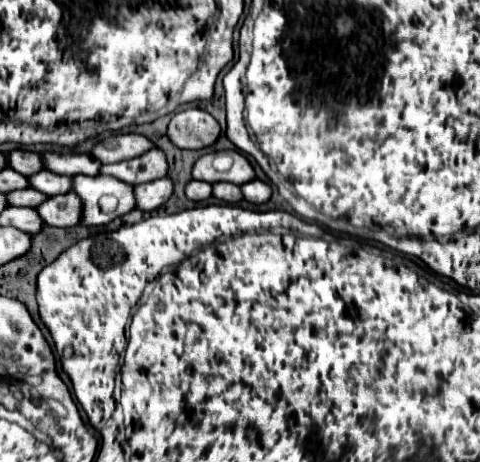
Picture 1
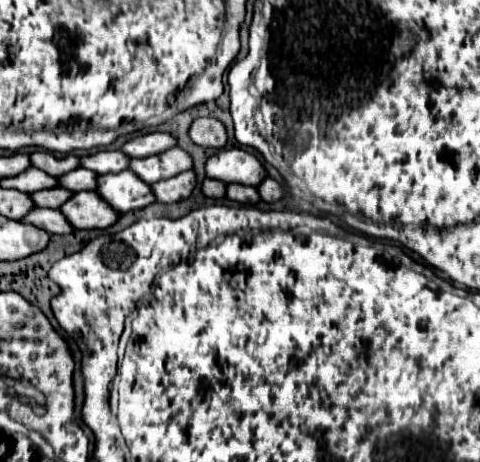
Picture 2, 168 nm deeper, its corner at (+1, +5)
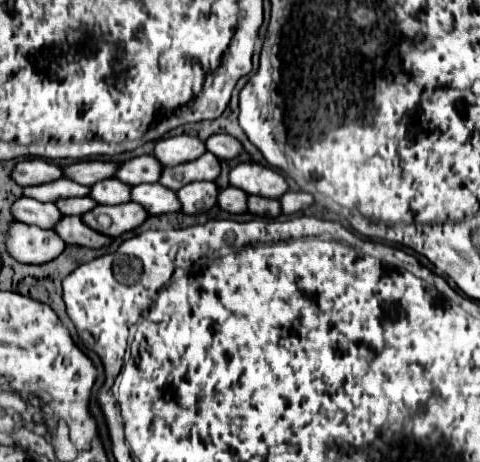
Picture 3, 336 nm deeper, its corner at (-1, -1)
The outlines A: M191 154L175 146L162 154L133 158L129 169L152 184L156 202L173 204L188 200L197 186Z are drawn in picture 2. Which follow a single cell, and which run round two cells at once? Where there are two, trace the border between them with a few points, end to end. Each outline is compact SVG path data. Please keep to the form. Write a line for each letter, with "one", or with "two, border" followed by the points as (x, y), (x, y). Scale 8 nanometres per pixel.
A: two, border (192, 170), (189, 169), (165, 179), (159, 179), (152, 184)

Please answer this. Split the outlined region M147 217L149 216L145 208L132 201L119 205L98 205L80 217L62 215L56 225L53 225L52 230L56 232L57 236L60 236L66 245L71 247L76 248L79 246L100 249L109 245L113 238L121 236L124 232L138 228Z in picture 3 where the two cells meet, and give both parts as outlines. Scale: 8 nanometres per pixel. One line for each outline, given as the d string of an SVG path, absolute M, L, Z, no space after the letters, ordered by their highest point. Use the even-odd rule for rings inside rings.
M132 201L119 205L98 205L80 216L89 228L112 239L138 228L147 217L145 208Z
M62 215L52 230L60 236L66 245L71 247L87 247L91 249L100 249L112 242L110 236L105 236L95 232L84 224L79 216Z

